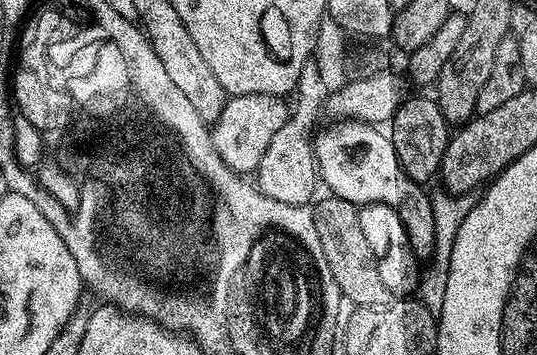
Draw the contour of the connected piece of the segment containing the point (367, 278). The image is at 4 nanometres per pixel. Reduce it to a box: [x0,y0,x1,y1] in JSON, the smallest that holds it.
[312,197,392,307]

